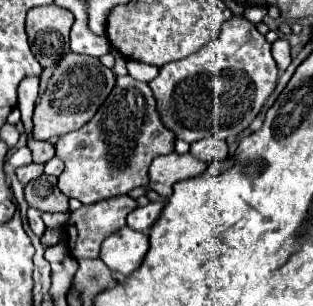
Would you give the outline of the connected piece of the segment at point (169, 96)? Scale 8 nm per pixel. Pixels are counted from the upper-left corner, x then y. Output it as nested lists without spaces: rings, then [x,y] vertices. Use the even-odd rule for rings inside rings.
[[[234,16],[222,24],[220,36],[216,40],[212,40],[210,44],[206,44],[204,48],[182,60],[174,60],[162,66],[160,74],[150,82],[150,88],[154,92],[162,124],[168,130],[172,130],[178,140],[190,144],[214,134],[220,140],[226,140],[228,136],[236,136],[242,130],[246,130],[248,124],[258,116],[268,96],[274,92],[276,80],[278,80],[278,68],[270,54],[270,42],[256,30],[252,22]]]

